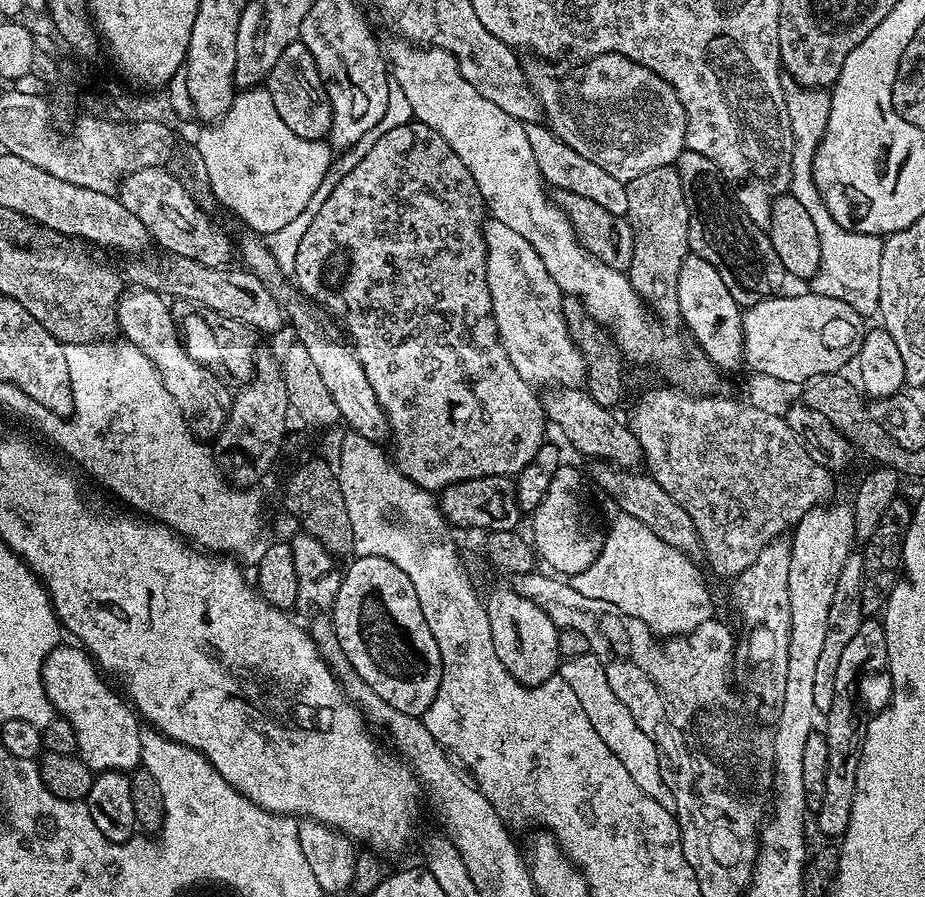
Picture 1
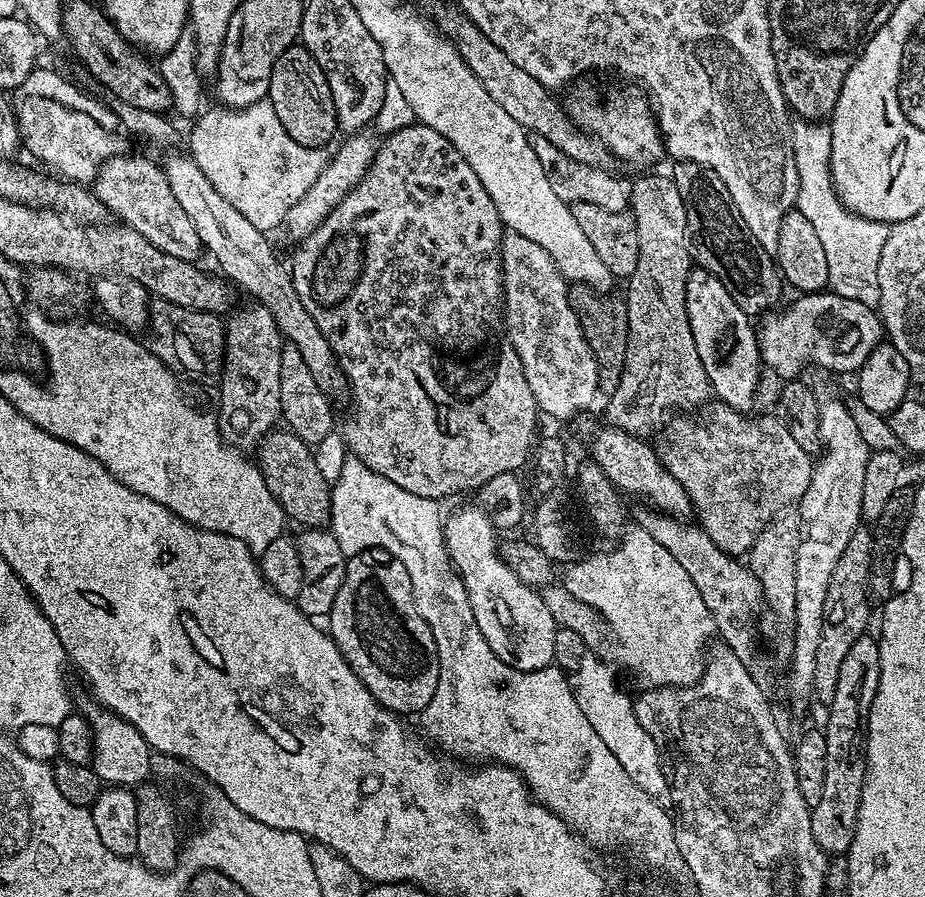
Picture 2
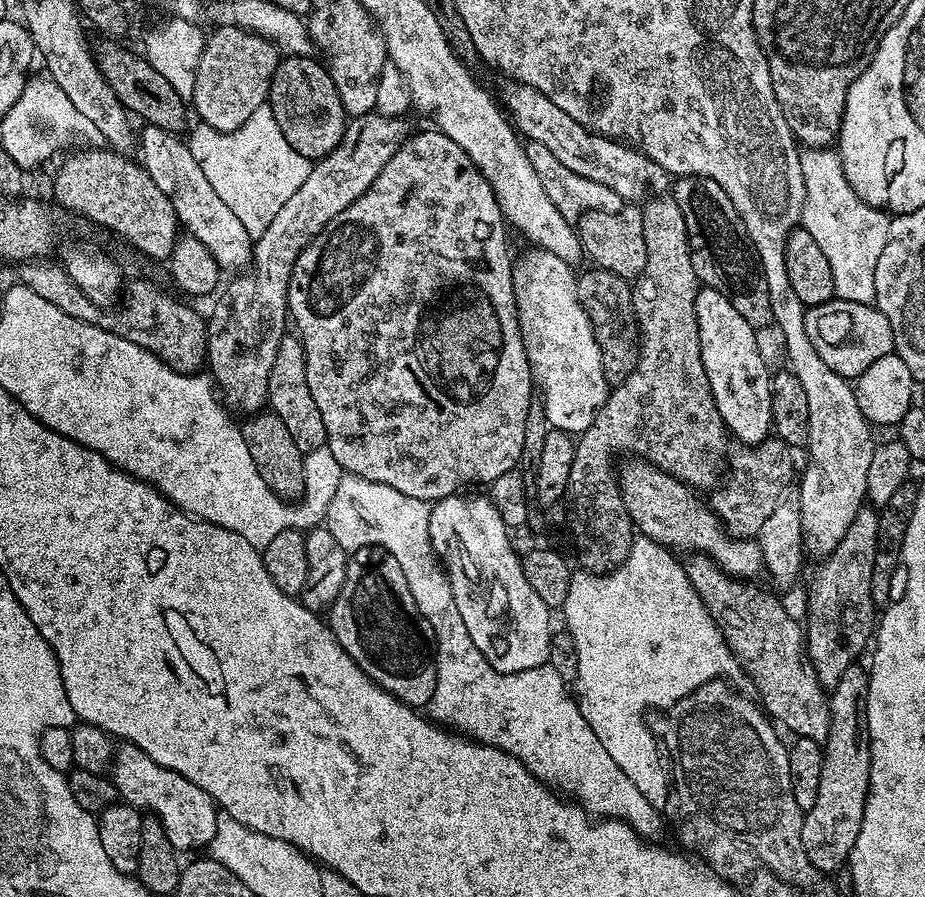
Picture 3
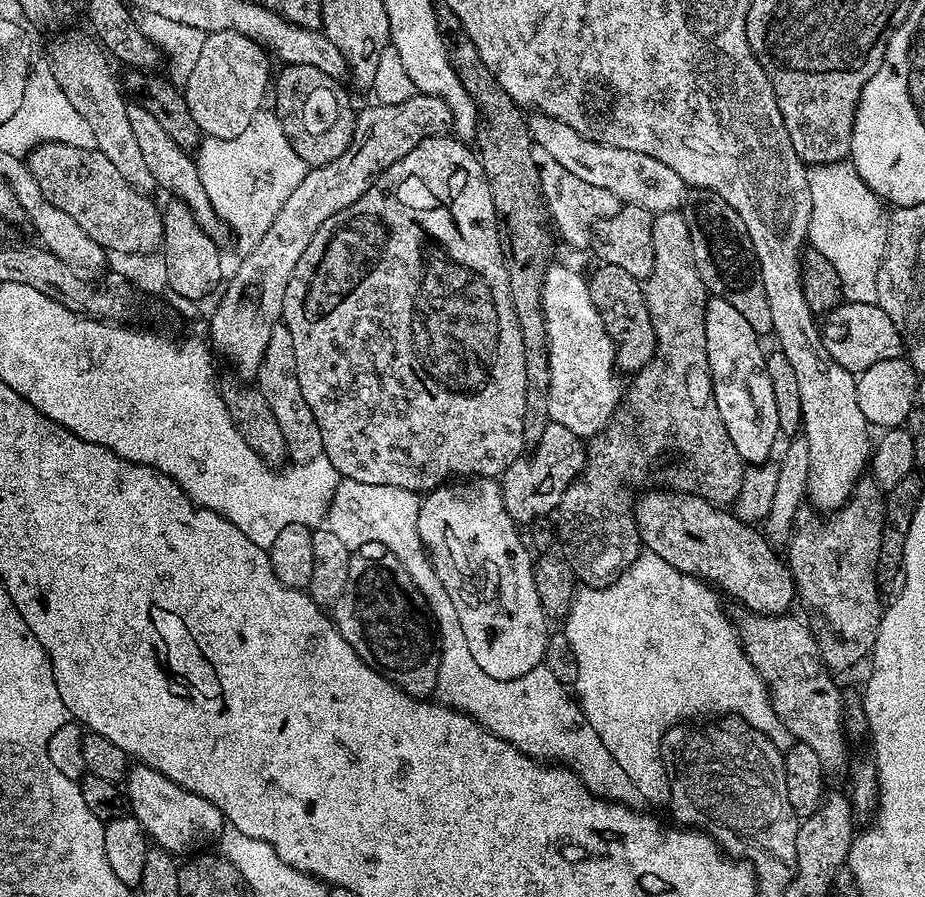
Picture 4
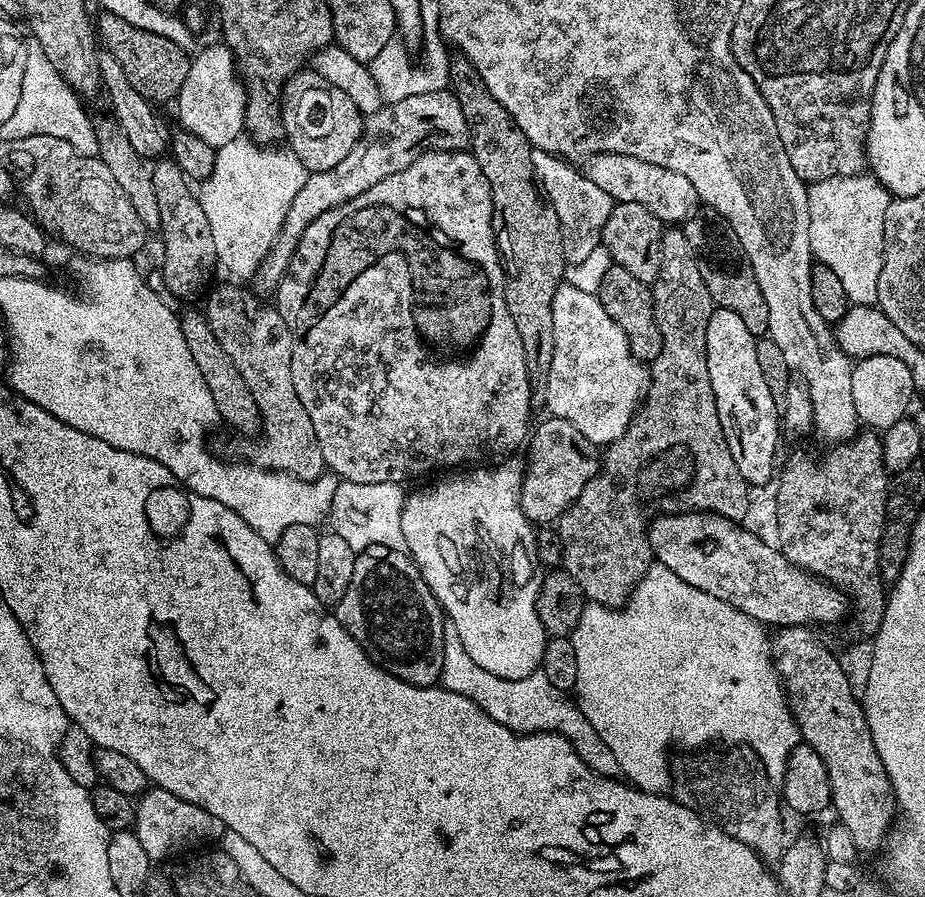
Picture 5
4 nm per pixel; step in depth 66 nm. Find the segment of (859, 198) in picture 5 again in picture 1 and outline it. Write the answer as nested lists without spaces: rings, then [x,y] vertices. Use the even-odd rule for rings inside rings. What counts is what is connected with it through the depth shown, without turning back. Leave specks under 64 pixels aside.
[[[788,78],[784,80],[784,97],[786,110],[790,114],[790,130],[794,134],[794,150],[790,162],[790,194],[798,198],[802,206],[806,206],[814,227],[818,229],[818,242],[822,250],[820,265],[810,281],[811,291],[826,298],[838,298],[838,302],[846,302],[846,306],[854,306],[854,310],[858,310],[862,317],[875,317],[880,310],[878,274],[882,270],[884,240],[874,234],[862,234],[838,226],[838,222],[834,222],[834,214],[826,210],[818,194],[818,186],[812,181],[814,154],[830,116],[831,91],[802,88],[795,80]]]

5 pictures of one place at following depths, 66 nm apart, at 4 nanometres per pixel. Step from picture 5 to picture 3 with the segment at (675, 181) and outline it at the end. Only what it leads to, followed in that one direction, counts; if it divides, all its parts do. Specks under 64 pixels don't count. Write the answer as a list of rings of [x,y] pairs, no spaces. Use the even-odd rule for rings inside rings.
[[[515,82],[505,85],[502,104],[517,133],[525,141],[533,140],[546,146],[546,150],[550,150],[550,154],[554,154],[562,166],[574,170],[574,174],[582,174],[582,178],[610,186],[610,190],[614,190],[614,194],[621,196],[625,202],[644,202],[651,196],[662,196],[669,191],[668,172],[662,170],[662,166],[658,166],[658,162],[651,160],[639,147],[607,140],[605,136],[586,131],[581,124],[574,122],[574,118],[570,118],[570,114],[566,114],[566,110],[554,106],[550,98],[530,86]]]

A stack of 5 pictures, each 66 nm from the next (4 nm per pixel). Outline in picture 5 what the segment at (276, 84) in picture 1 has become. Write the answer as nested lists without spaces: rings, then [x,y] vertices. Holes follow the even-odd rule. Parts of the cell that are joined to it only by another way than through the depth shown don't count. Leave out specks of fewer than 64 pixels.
[[[311,70],[294,73],[284,84],[284,92],[280,96],[280,117],[284,123],[287,147],[309,173],[338,166],[338,162],[342,162],[342,158],[346,158],[346,154],[350,154],[360,141],[366,119],[343,90],[330,86],[322,74]]]

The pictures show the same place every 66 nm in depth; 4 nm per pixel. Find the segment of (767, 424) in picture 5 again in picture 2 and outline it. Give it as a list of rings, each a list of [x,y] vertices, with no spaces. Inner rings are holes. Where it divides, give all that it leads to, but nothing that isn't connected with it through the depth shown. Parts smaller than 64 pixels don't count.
[[[699,266],[693,267],[686,278],[686,314],[694,333],[694,346],[698,346],[698,358],[702,358],[708,386],[715,399],[736,412],[751,413],[762,373],[760,342],[753,321],[740,309],[738,302],[730,298],[730,290],[726,290],[714,274]]]

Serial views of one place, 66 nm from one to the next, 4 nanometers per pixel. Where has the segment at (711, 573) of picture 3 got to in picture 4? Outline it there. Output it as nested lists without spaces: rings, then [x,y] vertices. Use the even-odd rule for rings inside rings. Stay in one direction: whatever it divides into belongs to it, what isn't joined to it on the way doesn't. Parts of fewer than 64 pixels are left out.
[[[745,611],[740,615],[744,616],[735,617],[734,627],[740,634],[740,645],[744,647],[746,658],[768,688],[772,712],[778,714],[782,726],[793,741],[810,746],[810,750],[814,750],[814,754],[822,758],[824,769],[829,773],[838,771],[848,760],[849,737],[844,726],[844,697],[842,688],[836,685],[837,677],[822,662],[811,627],[805,621],[803,624],[802,621],[795,620],[792,614],[763,616],[757,612]]]

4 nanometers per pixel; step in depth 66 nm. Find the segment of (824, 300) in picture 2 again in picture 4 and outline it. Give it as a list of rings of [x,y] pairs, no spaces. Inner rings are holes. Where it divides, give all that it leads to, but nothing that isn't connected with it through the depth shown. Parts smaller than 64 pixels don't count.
[[[877,303],[840,304],[823,317],[820,337],[830,358],[853,374],[866,371],[877,358],[900,358],[905,355],[904,343],[894,322],[890,322],[890,314],[886,314],[886,310],[882,310]]]

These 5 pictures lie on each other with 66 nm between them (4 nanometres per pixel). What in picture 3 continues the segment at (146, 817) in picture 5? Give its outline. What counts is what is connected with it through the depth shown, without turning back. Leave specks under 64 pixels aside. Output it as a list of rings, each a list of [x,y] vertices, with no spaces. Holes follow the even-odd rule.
[[[121,743],[112,758],[110,779],[123,803],[159,818],[162,830],[166,830],[170,838],[170,846],[174,846],[177,853],[196,854],[199,848],[207,849],[211,845],[221,813],[210,794],[206,794],[202,786],[194,786],[190,778],[182,778],[174,770],[158,766],[158,762],[154,762],[150,754],[138,750],[138,746]]]

